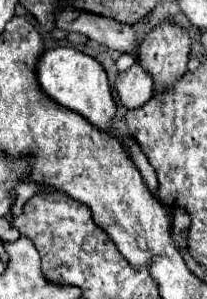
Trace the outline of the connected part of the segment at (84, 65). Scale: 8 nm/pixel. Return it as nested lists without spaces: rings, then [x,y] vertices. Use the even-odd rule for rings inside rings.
[[[57,47],[41,53],[37,61],[37,81],[45,95],[49,95],[59,105],[69,107],[71,111],[89,119],[97,129],[107,129],[115,115],[115,103],[111,97],[111,87],[103,67],[89,55],[73,49],[73,47]]]

